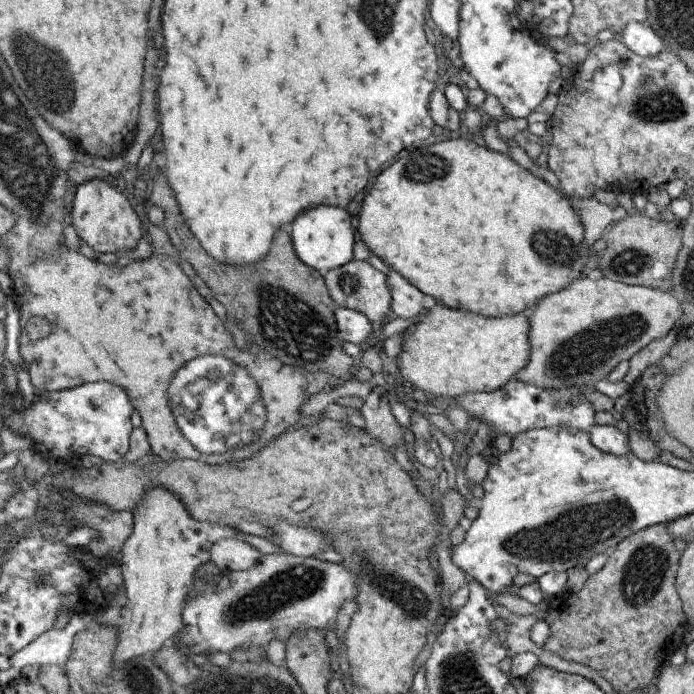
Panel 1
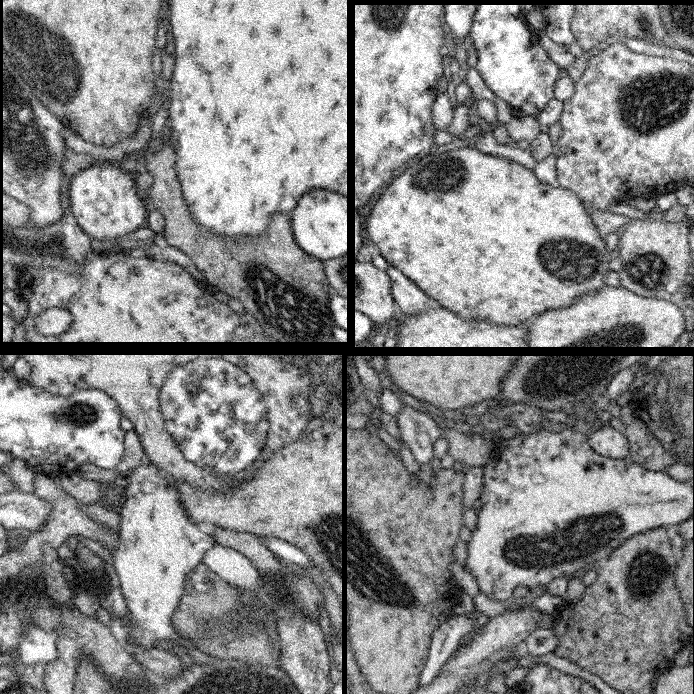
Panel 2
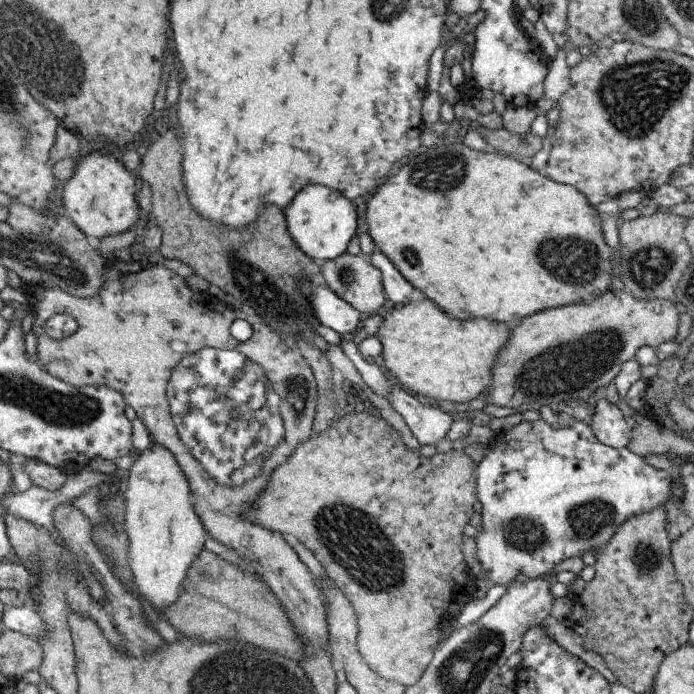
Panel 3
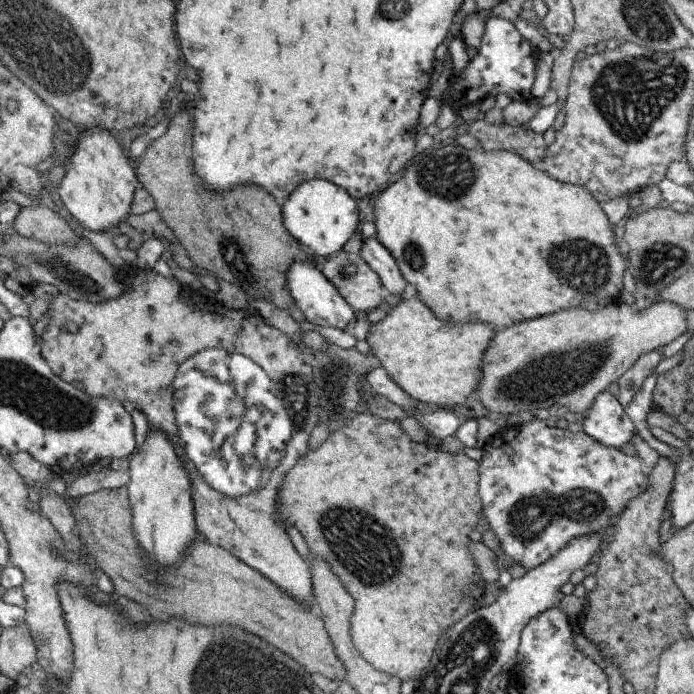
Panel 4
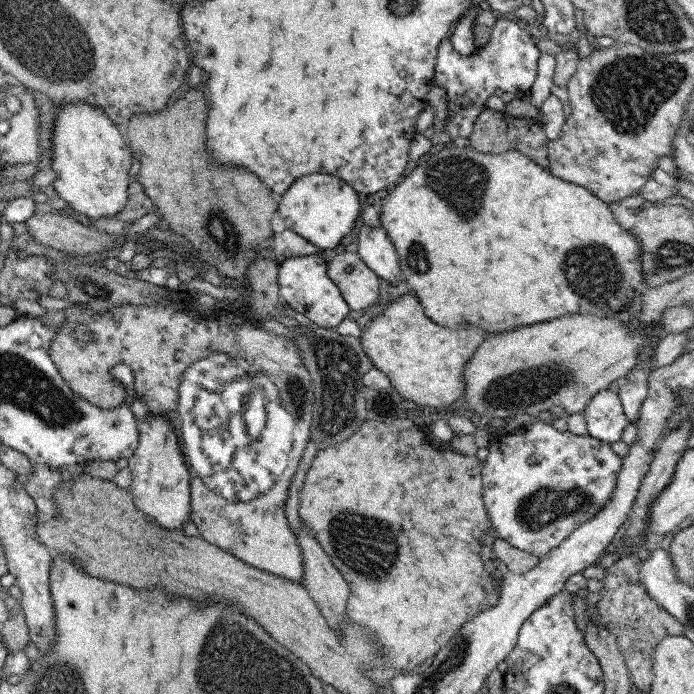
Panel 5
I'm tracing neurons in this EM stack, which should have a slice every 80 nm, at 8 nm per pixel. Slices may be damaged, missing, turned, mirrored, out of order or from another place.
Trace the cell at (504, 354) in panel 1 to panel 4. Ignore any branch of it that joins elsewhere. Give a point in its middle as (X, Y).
(435, 362)

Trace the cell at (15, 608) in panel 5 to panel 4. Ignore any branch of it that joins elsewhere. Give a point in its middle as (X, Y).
(18, 650)

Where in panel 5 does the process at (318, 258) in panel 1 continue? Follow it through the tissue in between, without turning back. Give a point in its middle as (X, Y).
(320, 208)

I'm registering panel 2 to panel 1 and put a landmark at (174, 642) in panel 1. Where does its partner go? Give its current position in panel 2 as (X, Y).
(168, 649)

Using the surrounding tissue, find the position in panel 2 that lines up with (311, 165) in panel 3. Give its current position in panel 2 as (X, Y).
(313, 159)

